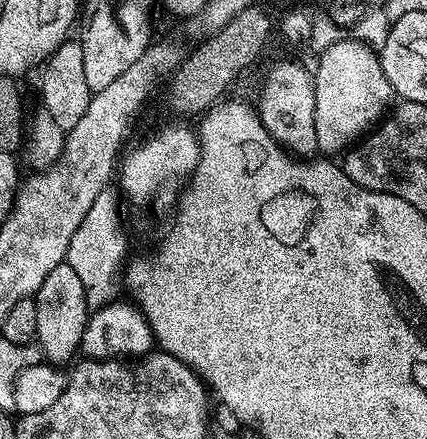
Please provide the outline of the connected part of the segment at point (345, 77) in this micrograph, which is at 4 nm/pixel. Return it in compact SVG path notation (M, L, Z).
M335 40L334 44L324 50L322 59L322 73L313 74L314 77L314 98L316 122L316 148L319 153L327 157L337 157L345 153L355 142L362 139L367 132L371 131L391 111L392 103L395 99L394 88L388 82L388 78L382 69L382 62L377 51L374 52L362 40L358 42L348 41L346 44L339 44Z

